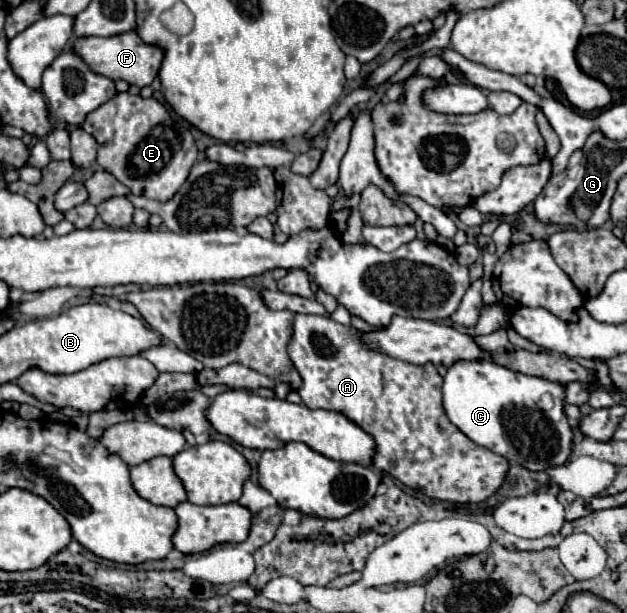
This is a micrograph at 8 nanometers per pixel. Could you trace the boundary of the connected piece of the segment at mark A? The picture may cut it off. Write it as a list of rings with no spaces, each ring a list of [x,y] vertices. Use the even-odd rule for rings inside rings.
[[[297,315],[293,329],[295,333],[289,343],[289,357],[303,379],[303,387],[299,389],[303,403],[309,409],[339,411],[373,435],[377,443],[377,453],[373,459],[375,469],[393,475],[411,489],[421,489],[431,499],[461,505],[481,503],[503,485],[509,469],[507,459],[473,443],[447,419],[441,405],[443,377],[437,373],[433,363],[411,365],[379,351],[369,351],[363,347],[359,333],[353,327],[335,323],[325,315]]]

